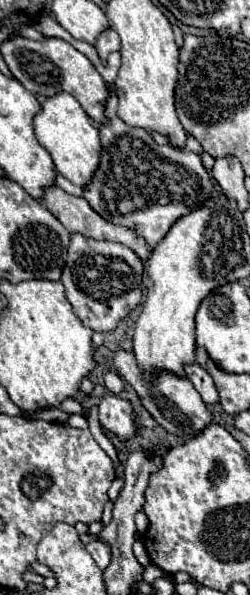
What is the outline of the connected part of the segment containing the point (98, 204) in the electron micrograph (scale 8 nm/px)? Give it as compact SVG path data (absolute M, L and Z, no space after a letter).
M40 16L36 20L34 28L38 32L42 32L44 36L56 36L56 38L70 42L74 48L78 48L82 54L86 54L90 58L90 62L96 66L96 70L102 74L102 78L110 84L112 96L106 102L106 116L110 118L110 124L100 126L102 162L92 178L92 182L84 188L84 198L102 218L136 230L136 234L140 234L148 242L150 248L156 248L158 242L168 234L168 230L172 228L172 224L178 218L204 206L204 202L208 202L212 196L216 196L216 186L214 186L212 178L208 176L206 168L202 166L200 156L194 152L176 150L172 146L160 146L150 138L150 134L146 130L132 128L116 116L116 106L118 106L116 92L118 90L114 86L114 80L116 80L116 72L120 68L118 52L112 52L110 58L106 62L102 62L92 44L72 38L50 16Z

